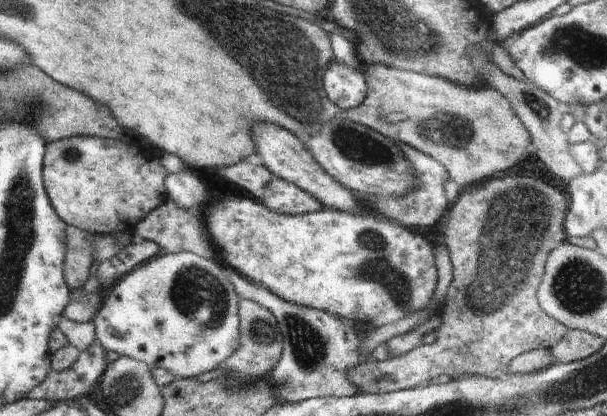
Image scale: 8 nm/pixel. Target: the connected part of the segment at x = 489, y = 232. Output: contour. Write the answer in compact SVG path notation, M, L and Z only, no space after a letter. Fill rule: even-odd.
M497 175L461 190L448 209L450 214L441 234L450 254L453 280L441 308L442 325L435 330L437 340L394 359L369 361L354 367L347 376L358 392L385 394L414 389L441 375L451 378L455 374L499 377L507 374L509 363L515 357L533 349L554 347L568 328L545 314L537 291L549 253L565 240L563 220L567 210L566 194L529 175L523 178Z

